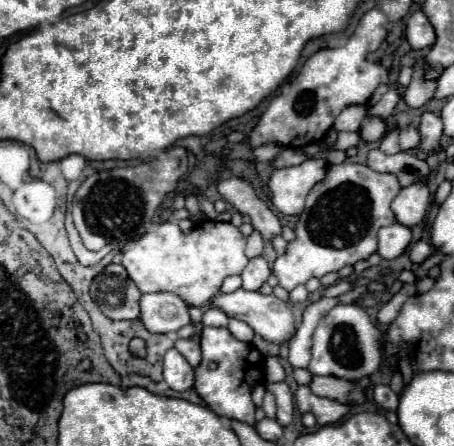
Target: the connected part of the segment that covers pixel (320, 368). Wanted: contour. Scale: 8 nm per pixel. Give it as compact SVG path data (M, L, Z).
M356 305L334 307L314 331L312 361L308 371L312 375L332 375L346 381L370 377L382 365L382 333L370 321L368 313Z

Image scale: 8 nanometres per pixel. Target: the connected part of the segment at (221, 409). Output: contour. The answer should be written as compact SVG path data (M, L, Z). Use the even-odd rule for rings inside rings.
M202 327L200 349L202 361L194 369L194 391L220 417L256 425L252 389L264 381L264 355L252 343L232 337L232 333L224 327Z

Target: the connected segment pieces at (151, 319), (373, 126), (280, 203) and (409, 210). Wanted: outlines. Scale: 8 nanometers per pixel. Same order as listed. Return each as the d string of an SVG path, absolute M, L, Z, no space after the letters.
M168 291L162 293L146 293L140 299L142 323L152 333L170 333L190 323L186 303Z
M364 119L362 123L362 129L360 129L360 135L364 141L378 141L382 139L386 133L386 125L382 119Z
M308 159L296 167L276 169L270 177L272 205L282 215L300 215L304 211L304 199L308 191L324 179L328 163L324 159Z
M414 183L412 187L404 187L396 195L396 199L392 201L392 211L398 223L414 227L424 219L428 205L430 205L428 187L424 183Z

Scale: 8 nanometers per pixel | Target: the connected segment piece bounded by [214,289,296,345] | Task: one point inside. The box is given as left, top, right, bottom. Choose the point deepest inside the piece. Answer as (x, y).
(271, 318)

